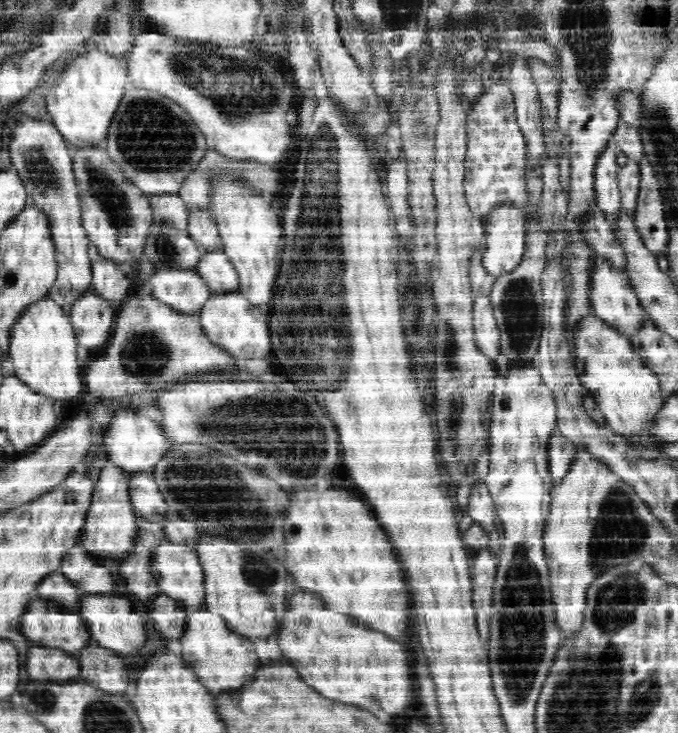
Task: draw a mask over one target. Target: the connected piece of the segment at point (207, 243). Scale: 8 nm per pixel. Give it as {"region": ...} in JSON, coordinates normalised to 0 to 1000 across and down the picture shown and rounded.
{"region":[[[304,286],[282,288],[274,312],[289,333],[301,336],[302,344],[330,341],[317,300]]]}

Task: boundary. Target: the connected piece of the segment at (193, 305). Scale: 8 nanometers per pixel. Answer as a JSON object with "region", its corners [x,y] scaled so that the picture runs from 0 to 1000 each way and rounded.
{"region":[[[239,367],[218,381],[224,405],[277,430],[292,428],[313,398],[288,367]]]}

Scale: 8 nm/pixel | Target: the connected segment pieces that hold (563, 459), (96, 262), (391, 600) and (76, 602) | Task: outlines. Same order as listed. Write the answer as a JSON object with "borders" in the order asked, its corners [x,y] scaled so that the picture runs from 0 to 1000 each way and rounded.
{"borders":[[[[817,587],[814,598],[808,600],[808,640],[814,648],[816,662],[823,662],[841,633],[847,633],[847,619],[851,611],[826,588]]],[[[137,345],[137,386],[134,394],[153,409],[183,409],[192,396],[192,382],[183,377],[183,367],[167,355]]],[[[463,663],[432,668],[428,674],[437,677],[428,677],[426,697],[420,698],[420,707],[428,709],[428,715],[422,715],[422,761],[416,769],[437,791],[440,802],[469,810],[496,835],[531,843],[540,857],[560,859],[578,873],[593,876],[590,870],[602,865],[605,813],[599,808],[596,780],[584,764],[584,756],[578,753],[578,738],[572,739],[559,709],[546,701],[543,690],[537,690],[534,682],[516,677],[504,666],[484,666],[472,671],[472,666]]],[[[86,778],[77,780],[55,799],[55,814],[77,819],[81,824],[91,824],[103,829],[106,835],[117,836],[124,810],[86,780]]]]}

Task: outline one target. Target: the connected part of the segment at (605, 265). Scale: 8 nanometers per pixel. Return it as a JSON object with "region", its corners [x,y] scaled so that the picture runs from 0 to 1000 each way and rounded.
{"region":[[[875,357],[873,393],[869,396],[869,408],[875,428],[906,450],[919,457],[938,457],[945,450],[951,428],[945,422],[942,408],[929,390],[926,378],[897,357]]]}

